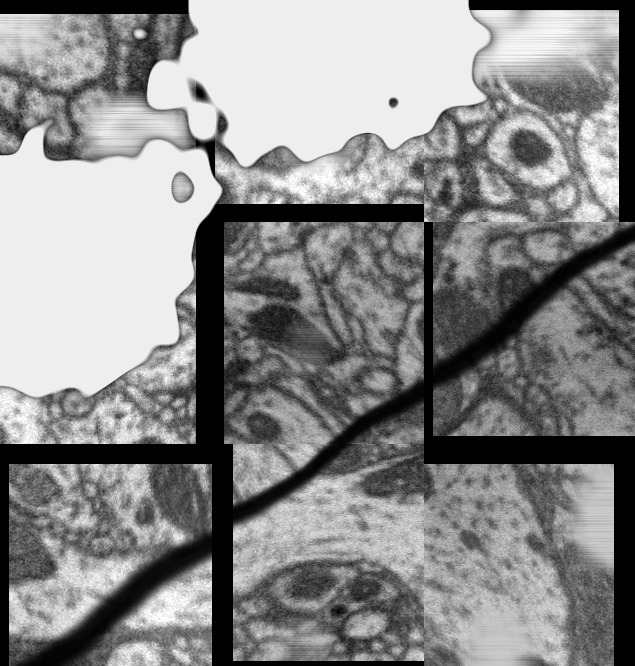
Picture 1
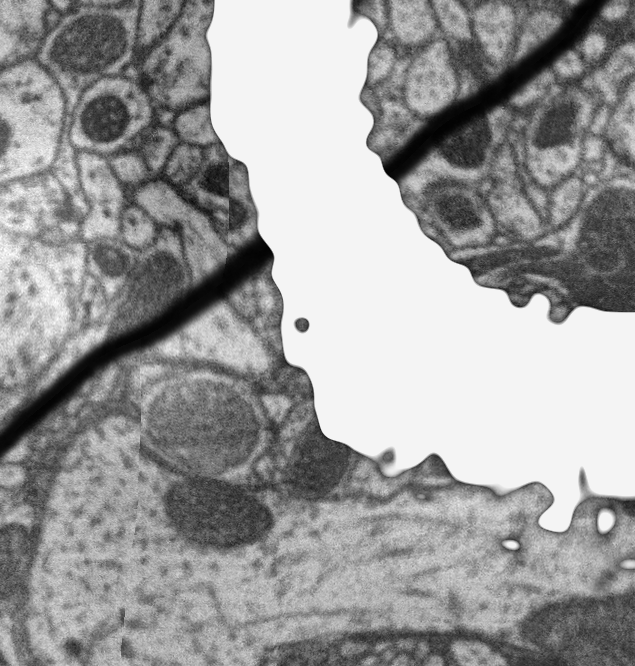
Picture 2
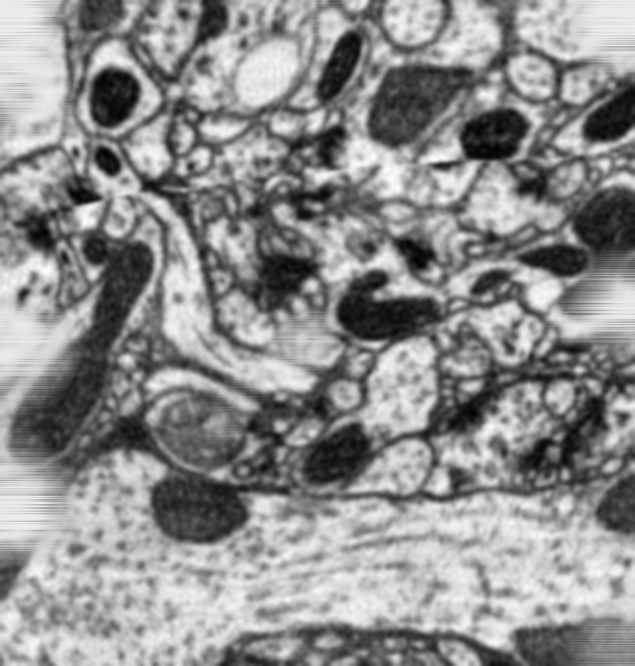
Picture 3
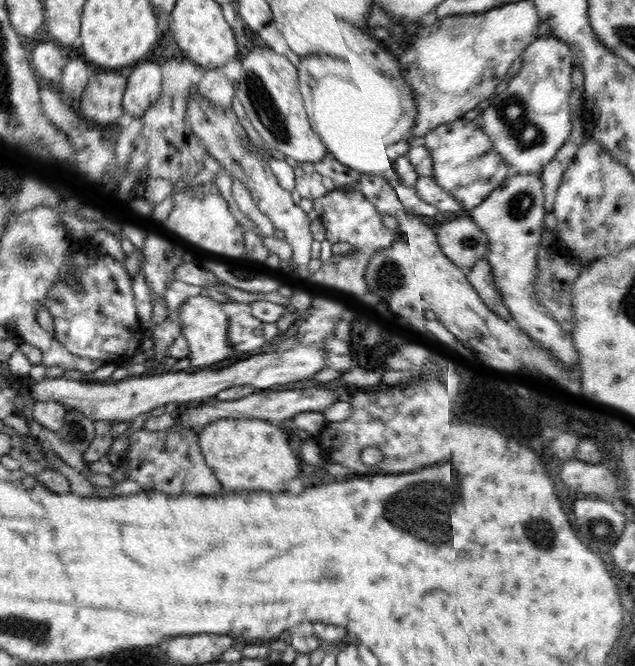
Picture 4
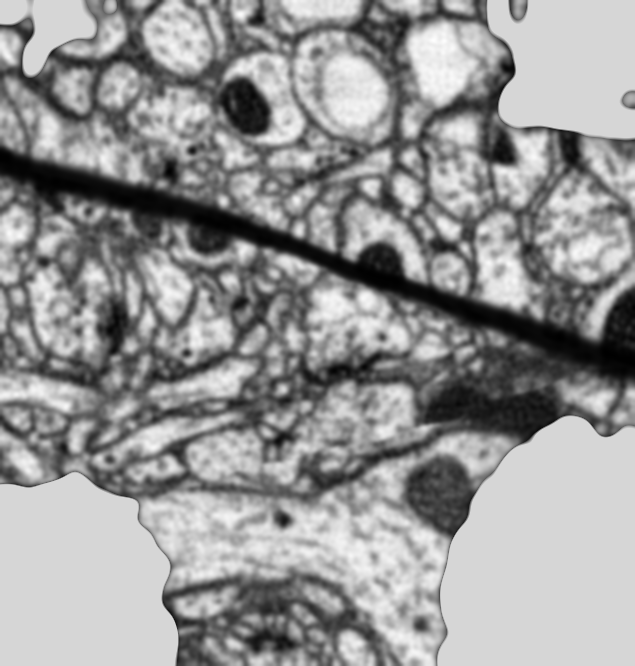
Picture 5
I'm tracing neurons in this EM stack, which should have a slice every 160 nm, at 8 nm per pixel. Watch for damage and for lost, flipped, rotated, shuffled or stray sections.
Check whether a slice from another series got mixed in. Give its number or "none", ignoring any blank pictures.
none

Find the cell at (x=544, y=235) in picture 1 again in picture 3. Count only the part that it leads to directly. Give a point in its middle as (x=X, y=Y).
(x=121, y=216)

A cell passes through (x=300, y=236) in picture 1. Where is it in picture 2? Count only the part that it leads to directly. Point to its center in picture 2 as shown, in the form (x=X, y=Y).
(x=455, y=149)

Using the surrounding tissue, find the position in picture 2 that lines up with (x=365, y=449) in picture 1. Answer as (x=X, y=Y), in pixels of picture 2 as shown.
(x=280, y=476)

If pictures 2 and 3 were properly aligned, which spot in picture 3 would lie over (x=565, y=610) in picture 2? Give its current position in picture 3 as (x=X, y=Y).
(x=530, y=616)

